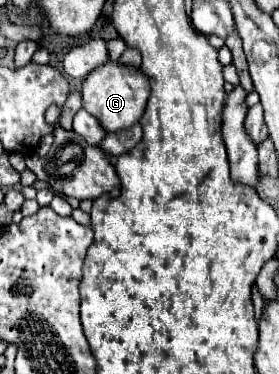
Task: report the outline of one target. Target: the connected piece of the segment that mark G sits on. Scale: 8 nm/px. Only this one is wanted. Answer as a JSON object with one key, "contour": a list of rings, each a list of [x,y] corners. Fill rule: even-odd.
{"contour":[[[105,62],[103,66],[95,68],[83,80],[83,108],[93,114],[101,124],[105,124],[107,132],[121,130],[125,126],[133,126],[143,116],[147,98],[151,94],[151,86],[147,74],[141,68],[121,64],[121,62]]]}

